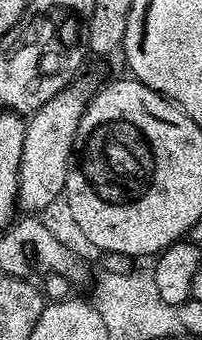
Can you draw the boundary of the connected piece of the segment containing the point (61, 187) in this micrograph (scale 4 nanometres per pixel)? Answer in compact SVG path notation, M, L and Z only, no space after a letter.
M77 88L59 91L55 99L47 99L47 103L43 103L43 107L35 110L26 120L17 200L20 208L30 214L40 214L48 204L64 194L69 162L73 159L75 135L87 104L87 93Z

